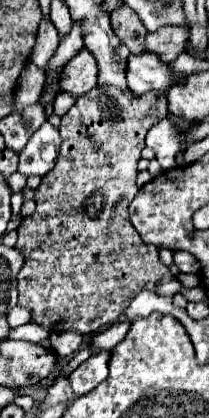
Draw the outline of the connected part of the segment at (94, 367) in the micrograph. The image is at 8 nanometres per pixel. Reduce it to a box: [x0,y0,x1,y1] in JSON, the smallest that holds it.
[70,350,110,396]

